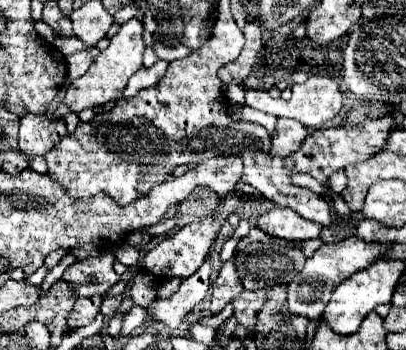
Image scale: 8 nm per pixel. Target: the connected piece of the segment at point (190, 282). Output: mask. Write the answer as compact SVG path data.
M204 262L204 264L200 266L200 270L198 270L192 278L186 278L186 280L182 282L178 294L170 296L170 298L166 298L166 300L154 300L154 302L148 306L148 314L150 314L150 316L148 316L146 324L148 324L150 320L160 320L160 322L166 322L166 326L170 326L172 330L178 328L178 326L182 324L184 316L186 316L190 310L194 310L194 306L206 296L206 290L208 290L208 284L210 284L210 272L212 272L210 262Z

